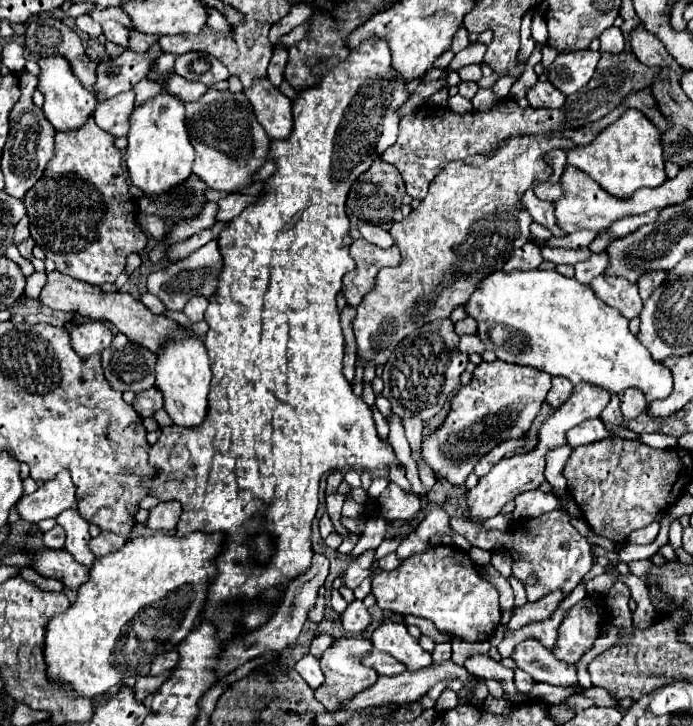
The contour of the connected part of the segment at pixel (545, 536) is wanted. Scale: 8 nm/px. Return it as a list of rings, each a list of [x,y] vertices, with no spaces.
[[[553,510],[531,520],[513,520],[505,530],[485,528],[469,522],[467,518],[451,518],[451,528],[471,546],[489,552],[509,552],[513,558],[513,576],[525,584],[529,602],[537,602],[555,590],[569,596],[593,566],[589,542],[575,530],[575,526],[571,526],[569,516],[563,510]]]

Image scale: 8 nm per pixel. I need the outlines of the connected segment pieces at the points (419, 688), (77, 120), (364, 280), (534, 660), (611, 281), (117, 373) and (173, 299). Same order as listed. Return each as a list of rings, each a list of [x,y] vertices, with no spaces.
[[[447,660],[447,662],[443,662],[443,664],[437,664],[437,666],[433,664],[433,666],[423,668],[423,670],[417,670],[417,672],[403,672],[403,674],[397,674],[397,676],[379,676],[373,686],[365,688],[365,690],[359,692],[357,696],[345,700],[337,710],[361,710],[361,708],[381,706],[381,704],[389,704],[389,702],[403,706],[403,704],[409,704],[409,702],[419,700],[423,694],[427,694],[429,688],[433,688],[433,686],[435,686],[437,682],[441,682],[441,680],[459,680],[461,684],[469,684],[469,682],[475,680],[475,676],[469,674],[469,672],[465,672],[463,666],[457,666],[457,664],[453,664],[451,660]]]
[[[47,56],[47,58],[39,58],[37,60],[41,72],[39,72],[39,92],[45,98],[43,104],[43,112],[45,118],[57,128],[57,130],[75,130],[79,126],[83,126],[89,118],[89,114],[95,110],[97,106],[97,98],[93,98],[91,92],[85,92],[85,88],[81,86],[81,82],[75,78],[69,62],[63,56]]]
[[[361,238],[351,244],[351,256],[355,258],[357,266],[343,276],[343,290],[347,304],[357,306],[365,292],[373,288],[377,272],[385,266],[397,266],[401,262],[401,254],[397,246],[383,250]]]
[[[523,640],[517,644],[513,656],[517,668],[531,674],[537,682],[547,682],[553,686],[573,686],[577,684],[577,670],[573,664],[557,660],[551,650],[547,650],[539,640]]]
[[[597,276],[591,280],[589,288],[593,288],[593,292],[597,292],[597,296],[617,308],[627,320],[637,318],[641,314],[643,308],[643,300],[637,292],[635,284],[629,284],[629,280],[621,280],[621,276]]]
[[[121,332],[113,338],[111,350],[101,352],[101,364],[113,390],[143,392],[155,384],[157,356],[139,344],[131,344]]]
[[[211,240],[205,246],[201,246],[199,250],[195,250],[193,254],[189,254],[187,258],[169,264],[165,270],[149,274],[147,290],[153,296],[157,296],[165,304],[165,308],[183,310],[189,296],[205,296],[205,298],[213,296],[213,292],[217,288],[217,276],[221,272],[221,266],[223,266],[223,258],[219,254],[217,240]]]

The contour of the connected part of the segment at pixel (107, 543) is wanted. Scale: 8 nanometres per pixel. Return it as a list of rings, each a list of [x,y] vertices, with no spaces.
[[[101,532],[97,538],[91,538],[89,548],[93,550],[93,554],[95,554],[97,558],[101,558],[101,556],[107,556],[107,554],[111,554],[111,552],[117,552],[119,548],[123,548],[125,542],[127,542],[127,538],[121,536],[121,534]]]

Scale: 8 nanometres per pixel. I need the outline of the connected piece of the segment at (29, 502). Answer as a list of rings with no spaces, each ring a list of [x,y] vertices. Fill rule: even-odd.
[[[68,471],[60,472],[33,494],[23,496],[17,504],[17,512],[21,514],[21,518],[33,524],[45,518],[57,518],[63,510],[71,508],[77,508],[77,499],[76,489]]]

